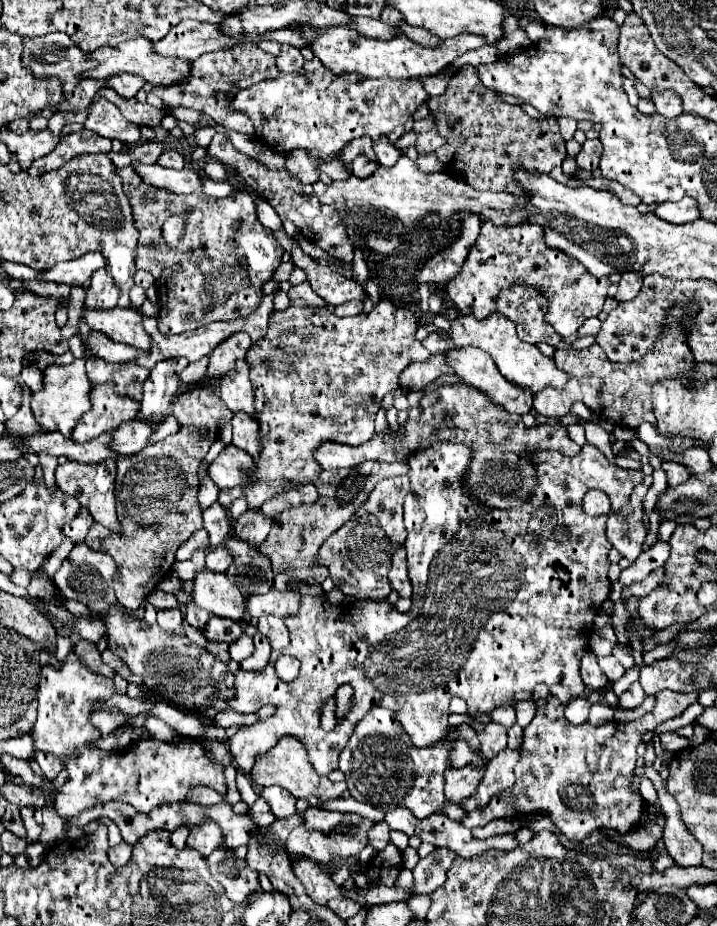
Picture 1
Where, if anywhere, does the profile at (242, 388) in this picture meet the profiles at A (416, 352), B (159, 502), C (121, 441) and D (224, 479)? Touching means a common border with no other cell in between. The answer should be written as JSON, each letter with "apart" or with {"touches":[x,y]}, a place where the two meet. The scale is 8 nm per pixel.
{"A":{"touches":[251,384]},"B":{"touches":[223,403]},"C":"apart","D":"apart"}

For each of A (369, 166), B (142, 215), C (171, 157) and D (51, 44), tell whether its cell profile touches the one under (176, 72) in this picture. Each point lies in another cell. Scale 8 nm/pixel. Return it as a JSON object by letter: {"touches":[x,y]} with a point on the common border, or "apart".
{"A":"apart","B":"apart","C":"apart","D":{"touches":[91,67]}}

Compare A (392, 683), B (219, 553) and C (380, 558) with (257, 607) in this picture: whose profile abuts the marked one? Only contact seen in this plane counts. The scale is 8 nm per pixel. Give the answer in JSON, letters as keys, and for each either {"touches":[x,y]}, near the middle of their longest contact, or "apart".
{"A":{"touches":[297,609]},"B":"apart","C":"apart"}

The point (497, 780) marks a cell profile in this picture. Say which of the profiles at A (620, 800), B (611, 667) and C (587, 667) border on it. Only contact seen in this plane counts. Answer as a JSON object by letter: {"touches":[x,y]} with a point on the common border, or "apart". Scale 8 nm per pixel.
{"A":{"touches":[502,790]},"B":"apart","C":"apart"}

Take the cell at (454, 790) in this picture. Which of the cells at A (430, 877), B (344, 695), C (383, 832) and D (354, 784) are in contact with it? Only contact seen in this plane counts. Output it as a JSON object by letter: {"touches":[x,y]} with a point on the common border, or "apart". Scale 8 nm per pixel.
{"A":"apart","B":"apart","C":"apart","D":{"touches":[444,783]}}

